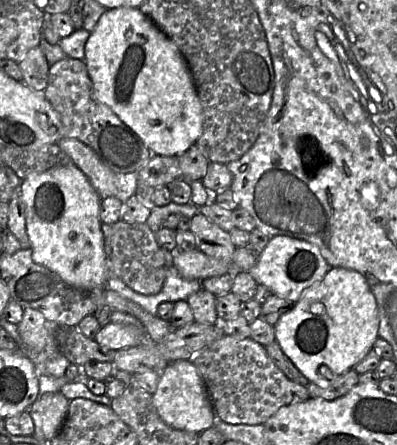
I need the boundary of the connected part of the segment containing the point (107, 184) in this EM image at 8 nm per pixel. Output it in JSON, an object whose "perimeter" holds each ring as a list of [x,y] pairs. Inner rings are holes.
{"perimeter":[[[63,137],[57,145],[87,176],[101,199],[116,197],[125,202],[130,196],[136,194],[137,172],[123,174],[112,171],[91,147],[78,139]]]}

